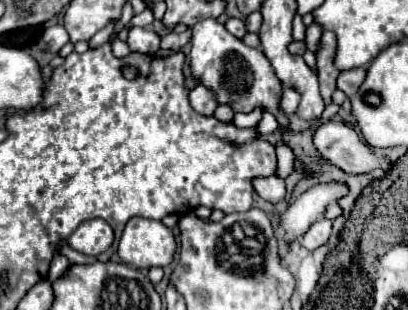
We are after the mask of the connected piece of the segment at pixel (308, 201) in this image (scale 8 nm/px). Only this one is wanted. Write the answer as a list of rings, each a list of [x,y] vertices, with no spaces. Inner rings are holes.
[[[337,182],[317,184],[311,190],[303,192],[297,202],[293,202],[281,216],[283,228],[283,242],[299,238],[315,220],[319,220],[325,212],[325,206],[331,200],[345,196],[347,188]]]

